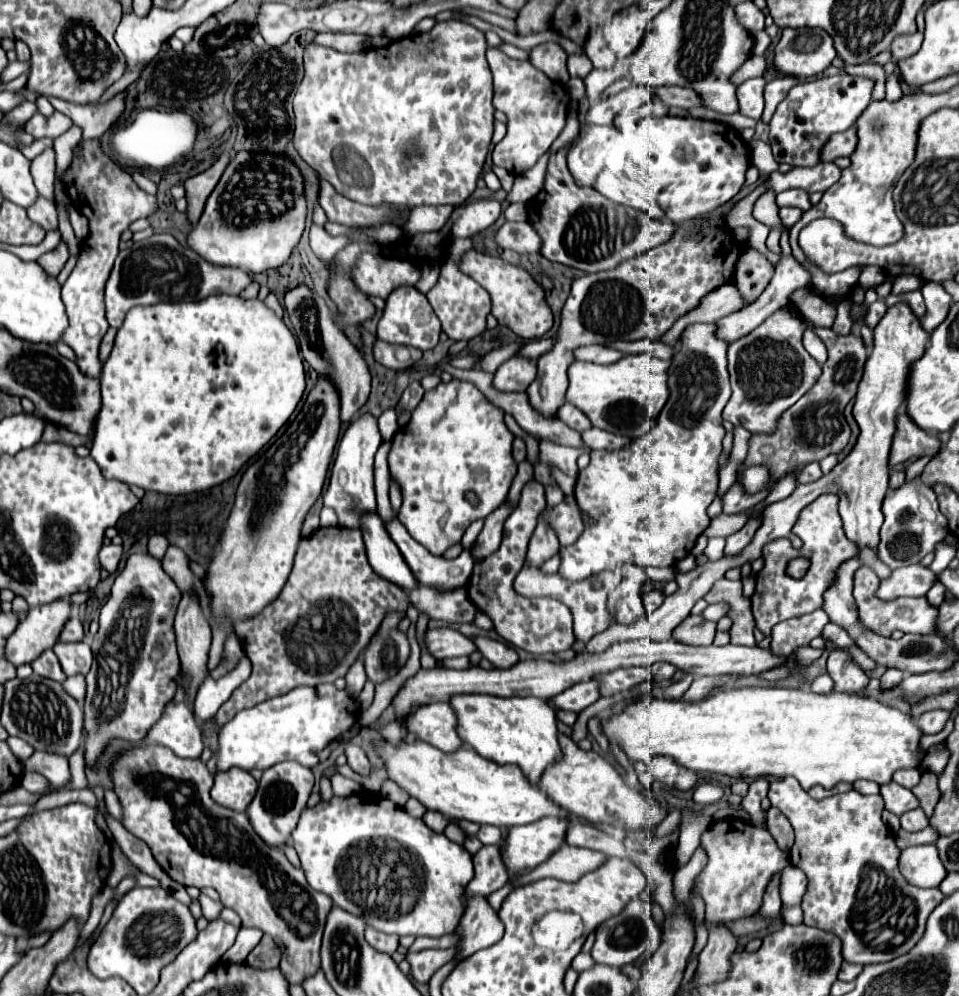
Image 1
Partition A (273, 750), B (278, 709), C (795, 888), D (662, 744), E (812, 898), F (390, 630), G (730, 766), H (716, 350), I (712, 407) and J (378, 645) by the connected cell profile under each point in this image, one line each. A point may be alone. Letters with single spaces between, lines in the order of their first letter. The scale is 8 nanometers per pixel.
A B
C
D G
E
F J
H I

